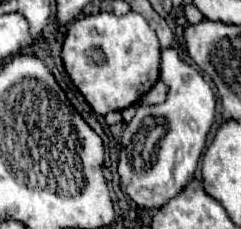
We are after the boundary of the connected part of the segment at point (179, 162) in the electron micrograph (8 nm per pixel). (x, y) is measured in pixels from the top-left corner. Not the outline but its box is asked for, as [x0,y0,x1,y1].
[118,49,216,207]

